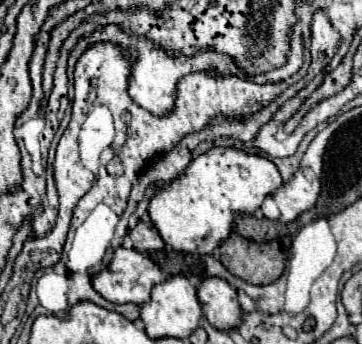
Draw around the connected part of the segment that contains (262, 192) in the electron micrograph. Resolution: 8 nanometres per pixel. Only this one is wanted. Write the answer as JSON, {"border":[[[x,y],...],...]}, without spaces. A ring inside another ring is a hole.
{"border":[[[214,147],[206,155],[200,155],[194,159],[182,177],[178,177],[170,187],[164,187],[156,193],[156,197],[150,201],[148,213],[156,229],[160,231],[166,245],[170,245],[174,251],[182,253],[196,253],[196,255],[212,255],[222,241],[226,241],[234,229],[234,219],[238,213],[254,215],[258,207],[262,205],[264,197],[274,195],[276,189],[282,185],[282,177],[274,163],[260,155],[248,155],[240,149],[230,147]]]}

